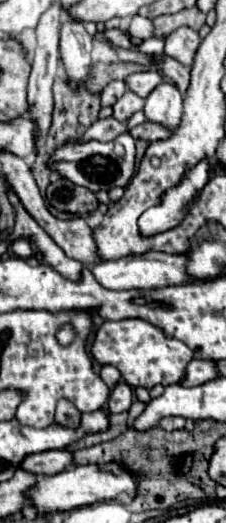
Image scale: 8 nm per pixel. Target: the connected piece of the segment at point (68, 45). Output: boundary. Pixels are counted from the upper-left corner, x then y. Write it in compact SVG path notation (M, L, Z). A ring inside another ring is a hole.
M65 20L61 24L59 52L67 82L81 82L91 74L91 36L81 22Z

